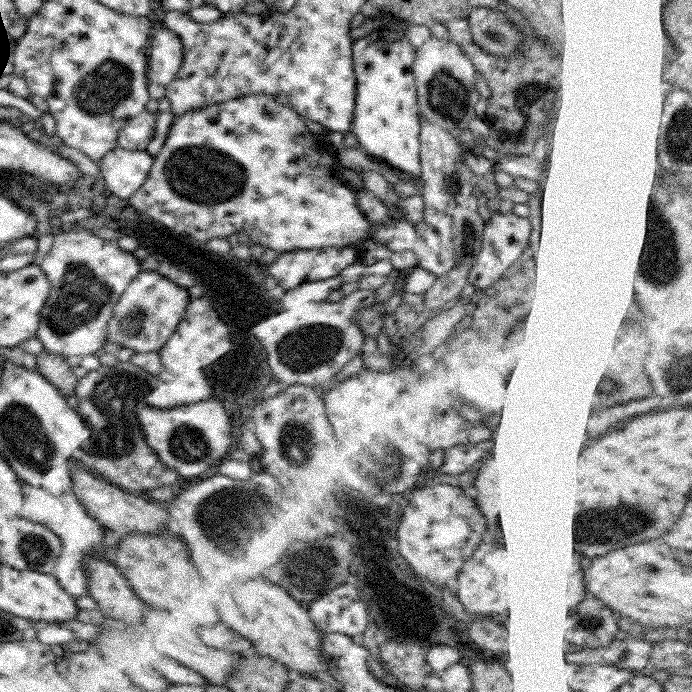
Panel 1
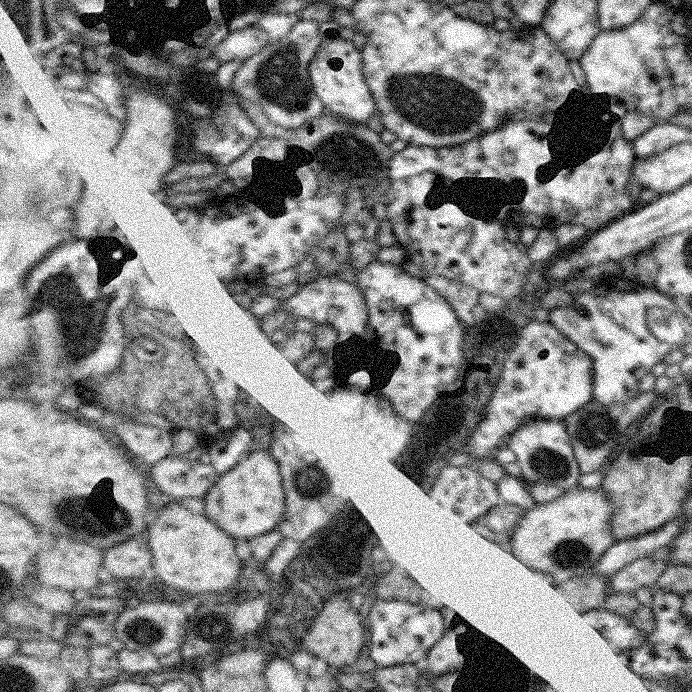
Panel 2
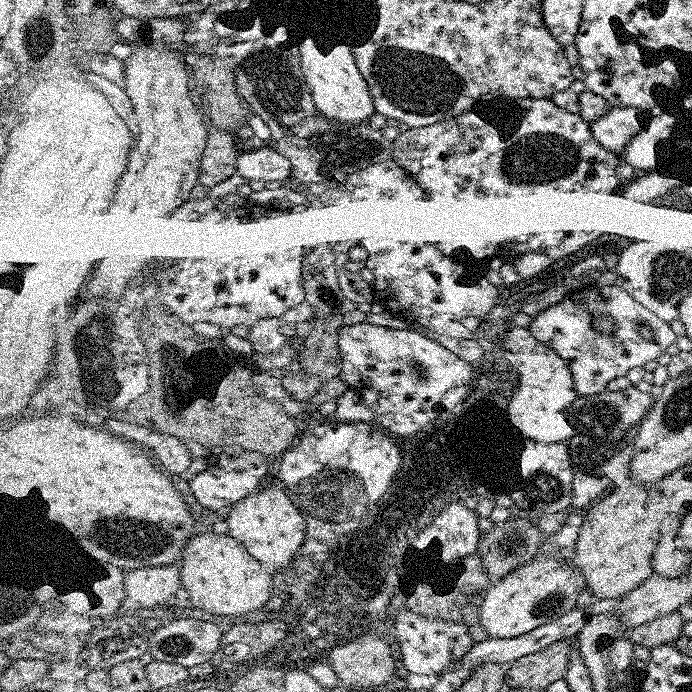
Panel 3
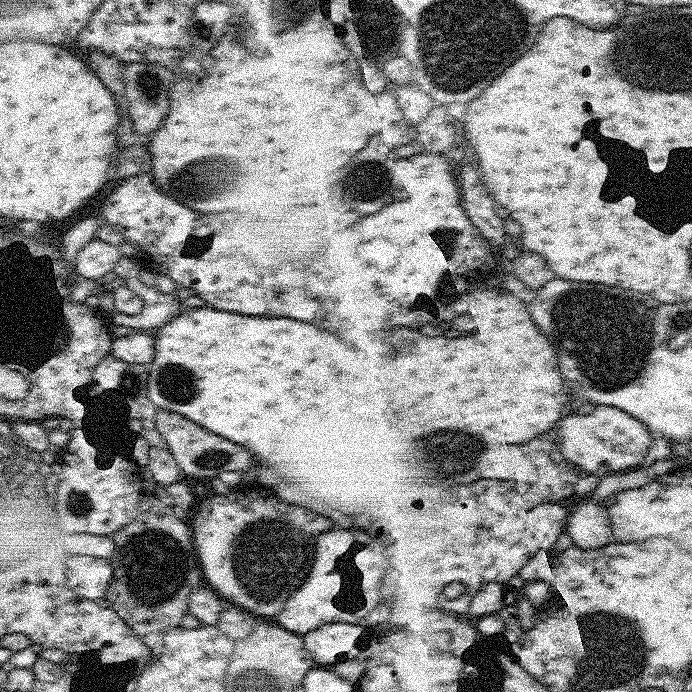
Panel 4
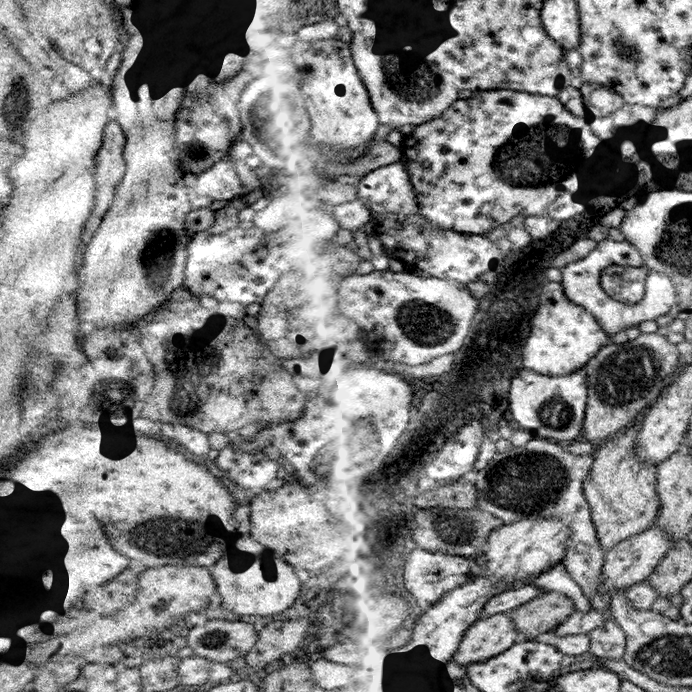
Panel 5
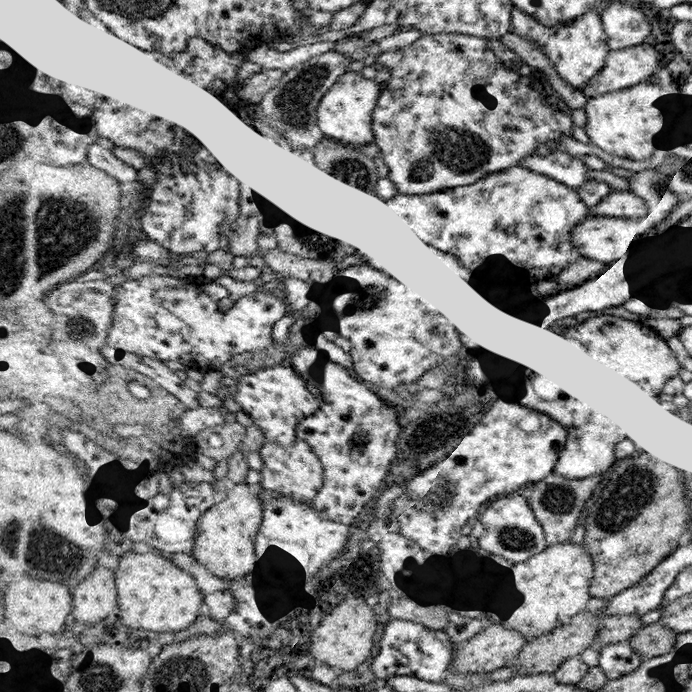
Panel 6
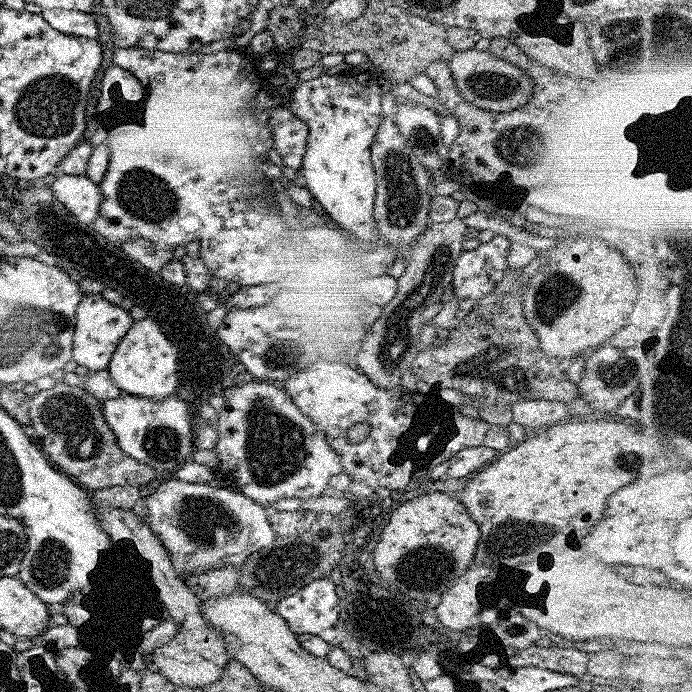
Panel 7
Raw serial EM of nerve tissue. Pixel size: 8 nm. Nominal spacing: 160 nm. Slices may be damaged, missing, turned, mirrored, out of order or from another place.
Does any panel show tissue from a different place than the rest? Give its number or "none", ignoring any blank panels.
4

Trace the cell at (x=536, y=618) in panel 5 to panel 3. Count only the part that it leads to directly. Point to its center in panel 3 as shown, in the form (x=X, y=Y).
(x=543, y=670)

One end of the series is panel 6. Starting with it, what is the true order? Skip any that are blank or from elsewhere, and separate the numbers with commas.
6, 2, 3, 5, 1, 7

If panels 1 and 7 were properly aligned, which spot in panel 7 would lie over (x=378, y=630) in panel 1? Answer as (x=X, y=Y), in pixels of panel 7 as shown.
(x=348, y=630)

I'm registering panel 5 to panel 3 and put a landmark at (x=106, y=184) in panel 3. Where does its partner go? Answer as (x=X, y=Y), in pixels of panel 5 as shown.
(x=99, y=215)

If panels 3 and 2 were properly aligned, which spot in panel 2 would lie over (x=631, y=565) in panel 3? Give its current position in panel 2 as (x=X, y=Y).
(x=638, y=530)

